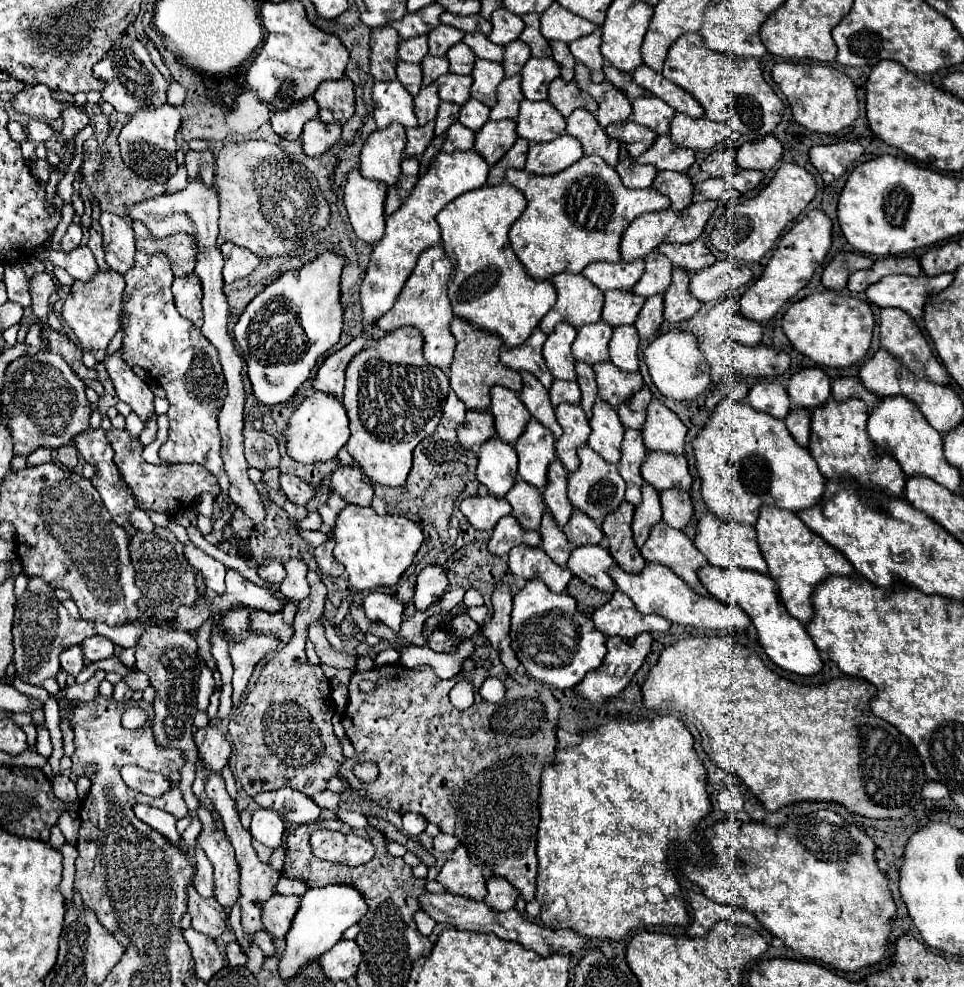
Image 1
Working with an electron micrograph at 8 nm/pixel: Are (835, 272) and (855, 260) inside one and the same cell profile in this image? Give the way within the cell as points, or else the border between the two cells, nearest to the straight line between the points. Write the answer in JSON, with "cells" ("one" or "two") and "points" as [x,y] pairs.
{"cells":"one","points":[[845,265]]}

